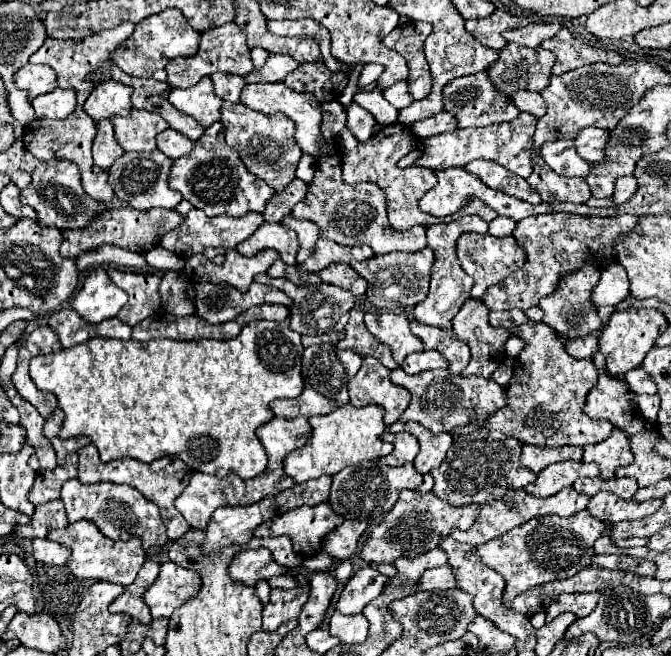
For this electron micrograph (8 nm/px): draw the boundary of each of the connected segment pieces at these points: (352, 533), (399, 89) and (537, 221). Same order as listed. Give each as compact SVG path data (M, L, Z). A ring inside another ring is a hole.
M345 521L337 531L329 533L323 543L323 551L335 559L351 559L357 553L357 543L367 529L367 521Z
M399 81L399 83L391 85L383 95L397 109L403 109L403 107L407 107L407 105L413 103L413 97L411 97L411 93L407 89L407 81Z
M549 213L527 217L517 223L513 229L513 237L525 249L527 261L525 265L515 271L513 275L505 277L495 287L489 287L487 295L483 295L483 303L491 311L501 309L529 309L539 303L541 297L551 295L559 281L565 275L579 271L585 265L593 265L597 269L609 267L609 263L617 261L615 245L621 235L629 235L637 227L637 217L633 215L619 215L619 217L575 217L569 213Z

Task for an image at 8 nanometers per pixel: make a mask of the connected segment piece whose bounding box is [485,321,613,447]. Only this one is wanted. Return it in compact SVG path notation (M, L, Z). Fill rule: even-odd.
M529 321L517 329L511 331L513 335L521 337L525 341L525 347L521 355L515 359L513 367L513 377L507 387L507 405L493 413L491 419L485 421L489 429L497 429L505 433L507 437L515 437L521 443L529 445L539 445L539 447L563 447L563 445L589 445L589 443L599 443L605 441L611 435L613 425L603 419L591 419L583 413L585 407L585 397L587 391L597 383L597 369L591 359L573 359L567 351L565 345L559 341L559 335L545 323L535 323Z

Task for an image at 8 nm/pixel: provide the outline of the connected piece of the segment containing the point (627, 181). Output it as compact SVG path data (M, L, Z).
M625 175L625 177L619 177L615 181L615 193L613 193L613 205L623 205L631 199L631 195L635 193L637 189L637 181L633 175Z

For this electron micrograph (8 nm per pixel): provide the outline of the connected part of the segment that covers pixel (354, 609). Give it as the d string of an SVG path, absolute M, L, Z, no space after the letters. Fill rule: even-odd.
M373 567L359 569L345 585L345 589L337 601L337 611L345 613L345 615L361 613L363 607L383 591L385 581L387 581L387 577L381 575Z

